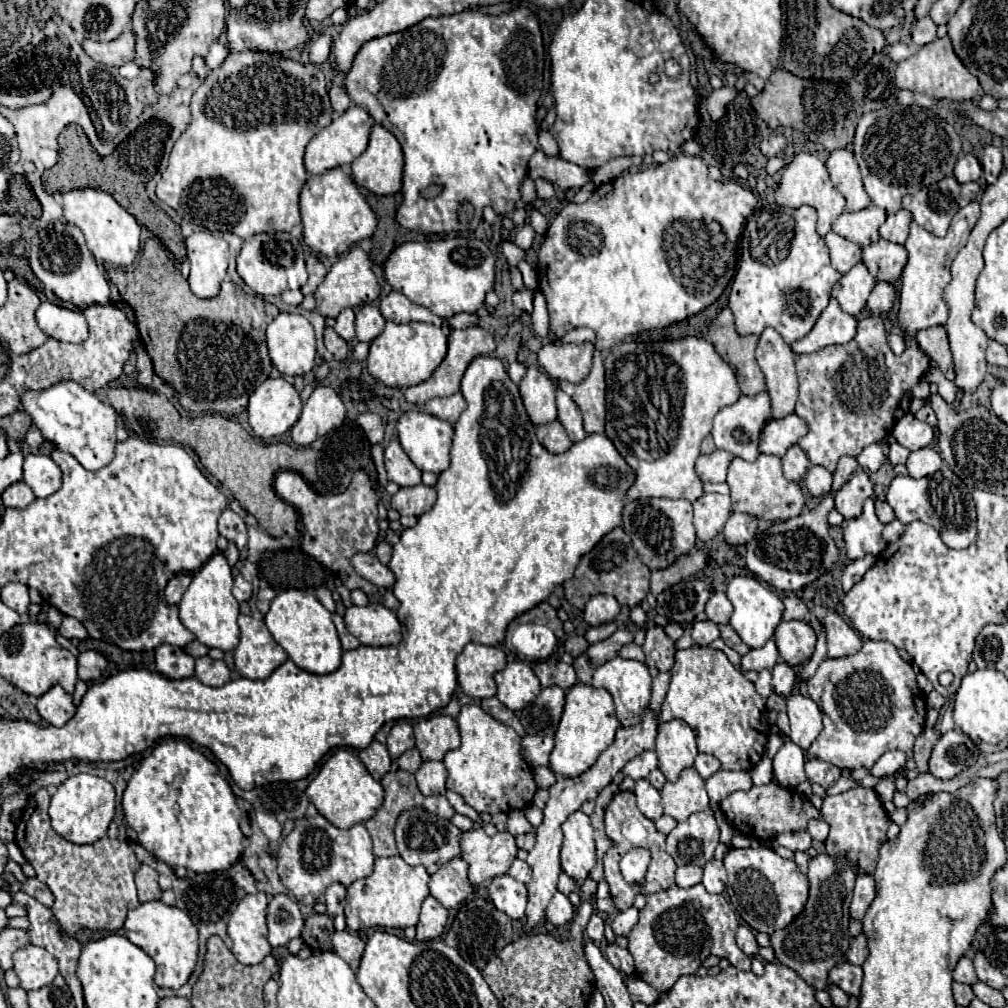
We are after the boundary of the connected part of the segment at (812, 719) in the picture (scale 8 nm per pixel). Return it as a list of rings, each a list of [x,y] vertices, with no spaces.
[[[794,693],[788,697],[788,717],[792,727],[790,739],[806,751],[822,731],[820,707],[810,697]]]

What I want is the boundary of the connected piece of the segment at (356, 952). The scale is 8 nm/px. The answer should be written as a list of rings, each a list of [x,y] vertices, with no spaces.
[[[342,931],[342,933],[334,933],[332,945],[334,945],[334,953],[338,953],[350,965],[352,971],[356,971],[366,943],[360,937],[350,935],[348,931]]]

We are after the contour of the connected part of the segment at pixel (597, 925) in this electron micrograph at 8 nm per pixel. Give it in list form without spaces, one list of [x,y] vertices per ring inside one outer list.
[[[594,913],[586,925],[586,935],[590,941],[594,941],[596,945],[600,945],[604,941],[604,921]]]

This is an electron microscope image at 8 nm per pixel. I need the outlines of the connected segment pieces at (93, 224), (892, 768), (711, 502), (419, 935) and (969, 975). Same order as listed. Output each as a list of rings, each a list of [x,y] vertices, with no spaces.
[[[74,189],[64,197],[64,217],[70,225],[80,227],[86,237],[88,249],[98,261],[112,265],[130,265],[140,251],[140,225],[138,221],[108,193],[98,189]]]
[[[886,751],[870,769],[870,773],[880,779],[880,777],[888,777],[894,775],[898,769],[902,769],[906,765],[906,753],[904,751]]]
[[[704,493],[700,499],[694,501],[696,537],[704,543],[716,537],[724,529],[724,523],[728,521],[730,513],[730,495]]]
[[[428,895],[422,903],[420,921],[416,925],[416,939],[430,941],[430,939],[440,937],[444,933],[446,921],[448,921],[448,911],[442,907],[442,903],[438,899]]]
[[[962,957],[962,959],[958,961],[958,965],[956,965],[952,977],[954,977],[954,981],[958,981],[958,983],[966,983],[966,985],[974,985],[974,983],[978,981],[972,961],[966,959],[966,957]]]

